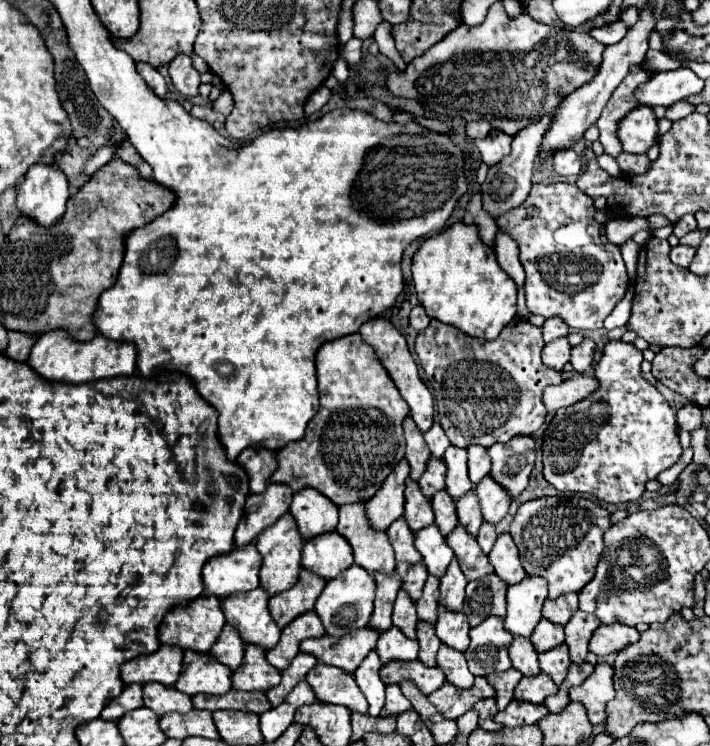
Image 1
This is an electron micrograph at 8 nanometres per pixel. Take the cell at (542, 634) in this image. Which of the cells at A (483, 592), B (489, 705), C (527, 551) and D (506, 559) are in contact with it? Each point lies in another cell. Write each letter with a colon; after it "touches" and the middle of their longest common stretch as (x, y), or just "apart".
A: apart
B: apart
C: apart
D: apart

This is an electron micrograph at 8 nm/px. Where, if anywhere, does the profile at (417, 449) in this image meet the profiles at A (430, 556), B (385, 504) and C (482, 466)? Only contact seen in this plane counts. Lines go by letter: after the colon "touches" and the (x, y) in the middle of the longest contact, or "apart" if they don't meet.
A: apart
B: touches (409, 465)
C: apart

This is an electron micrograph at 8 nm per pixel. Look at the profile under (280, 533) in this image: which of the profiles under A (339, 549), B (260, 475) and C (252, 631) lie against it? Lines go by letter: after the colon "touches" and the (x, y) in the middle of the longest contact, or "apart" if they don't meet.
A: touches (300, 554)
B: apart
C: touches (265, 590)

